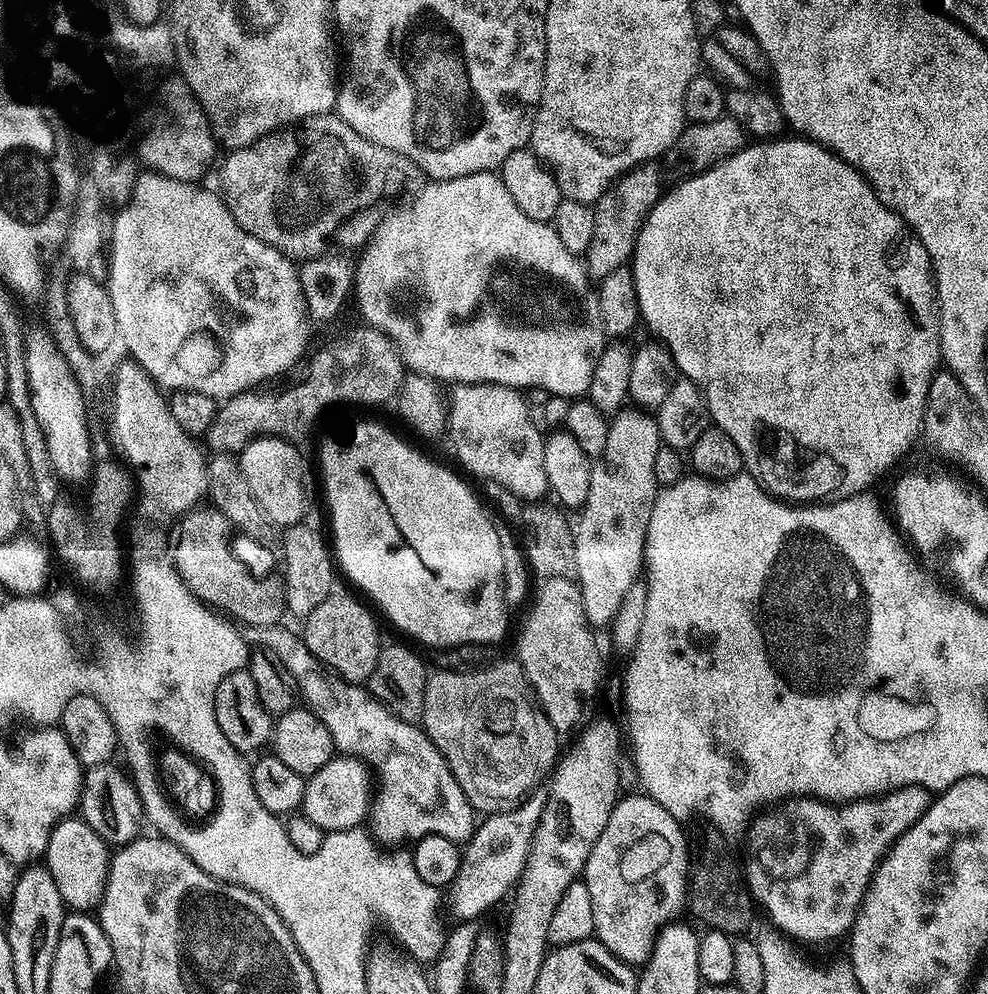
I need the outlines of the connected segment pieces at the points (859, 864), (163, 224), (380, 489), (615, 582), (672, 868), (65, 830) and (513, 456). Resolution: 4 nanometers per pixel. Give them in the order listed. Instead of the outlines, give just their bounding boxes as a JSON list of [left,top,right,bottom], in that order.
[[742,788,930,944],[106,170,310,402],[318,420,509,648],[574,410,662,629],[582,794,688,966],[42,818,110,914],[446,384,550,502]]

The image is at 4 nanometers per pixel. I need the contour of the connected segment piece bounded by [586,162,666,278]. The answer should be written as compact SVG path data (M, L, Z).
M656 162L636 165L624 173L612 187L606 189L602 198L596 201L594 242L590 244L586 253L586 268L593 277L599 278L610 274L610 270L618 270L631 261L632 251L644 219L666 191L666 183L664 184L664 176L660 173L660 166Z

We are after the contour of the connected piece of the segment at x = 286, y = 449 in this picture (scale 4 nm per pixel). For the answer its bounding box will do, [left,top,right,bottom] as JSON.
[238,436,314,529]

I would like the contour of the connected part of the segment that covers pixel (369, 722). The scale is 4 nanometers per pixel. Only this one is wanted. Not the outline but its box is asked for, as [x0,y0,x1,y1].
[242,627,478,842]

